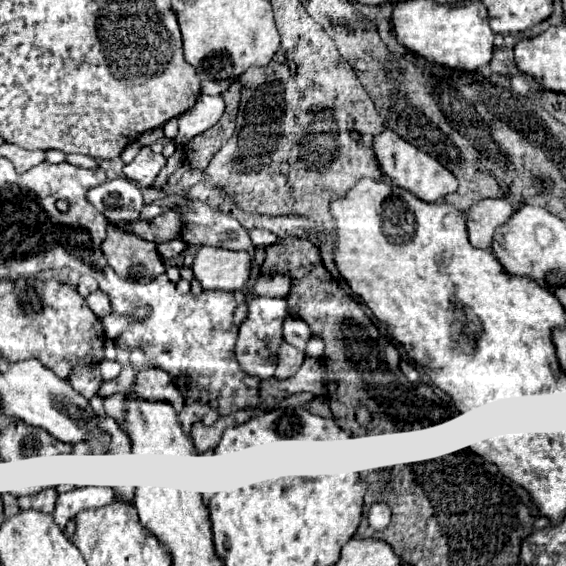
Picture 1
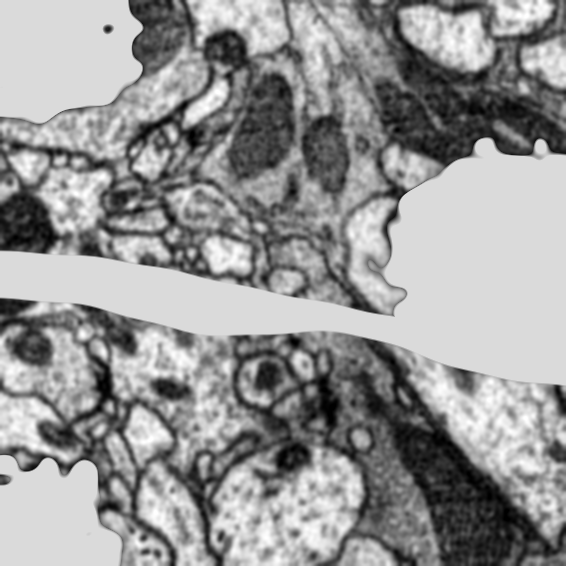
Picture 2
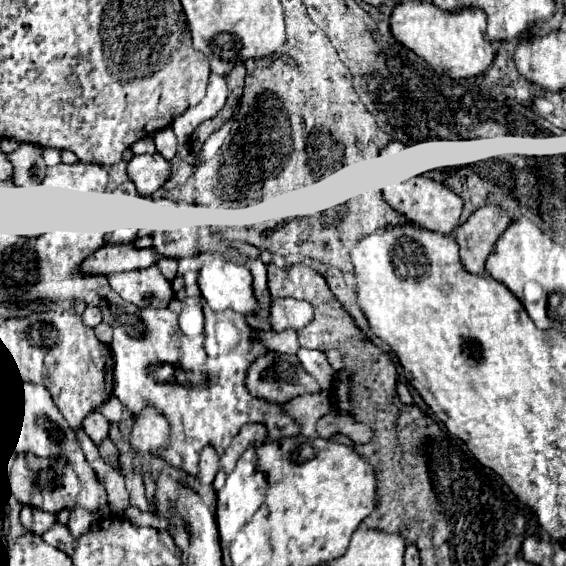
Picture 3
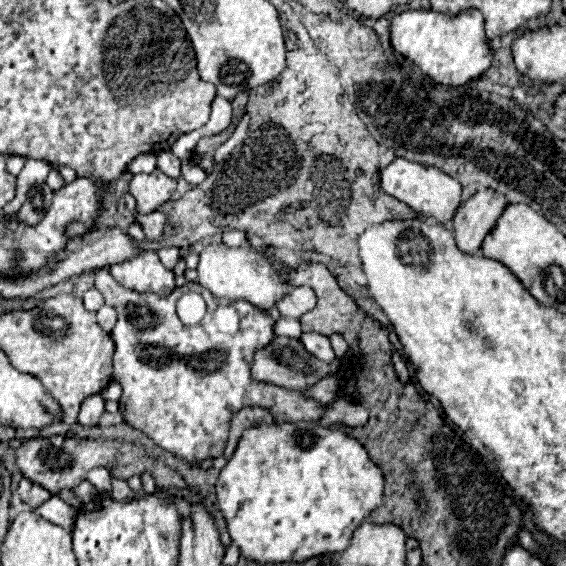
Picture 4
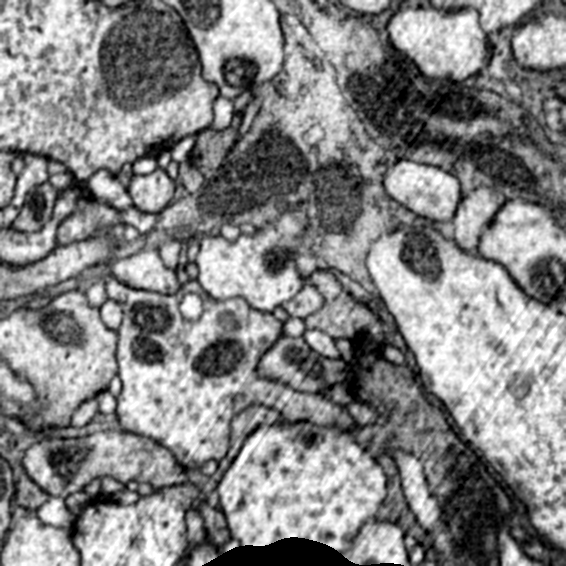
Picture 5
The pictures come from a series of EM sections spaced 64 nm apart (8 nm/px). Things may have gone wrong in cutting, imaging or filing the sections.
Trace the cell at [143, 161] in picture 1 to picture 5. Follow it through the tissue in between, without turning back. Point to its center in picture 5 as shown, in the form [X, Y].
[150, 194]

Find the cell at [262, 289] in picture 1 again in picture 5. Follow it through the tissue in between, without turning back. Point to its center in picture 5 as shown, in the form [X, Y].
[309, 300]

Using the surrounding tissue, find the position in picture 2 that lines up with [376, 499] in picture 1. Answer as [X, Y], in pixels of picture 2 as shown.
[372, 496]

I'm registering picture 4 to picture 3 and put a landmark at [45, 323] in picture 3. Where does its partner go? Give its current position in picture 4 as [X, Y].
[44, 312]

